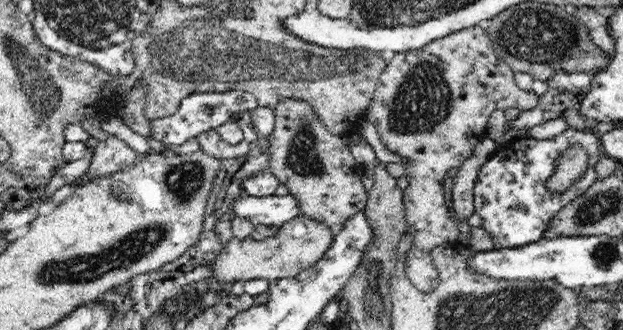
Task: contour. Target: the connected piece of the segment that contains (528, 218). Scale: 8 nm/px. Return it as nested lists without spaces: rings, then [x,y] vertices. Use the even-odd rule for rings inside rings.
[[[568,127],[563,133],[547,140],[526,136],[498,146],[481,166],[474,184],[475,213],[482,218],[482,226],[495,244],[494,250],[522,248],[549,237],[550,225],[562,208],[584,195],[600,179],[595,169],[596,163],[603,158],[599,139],[594,132]],[[572,144],[580,144],[588,151],[587,172],[564,192],[553,192],[547,185],[556,172],[554,167],[562,152]]]

